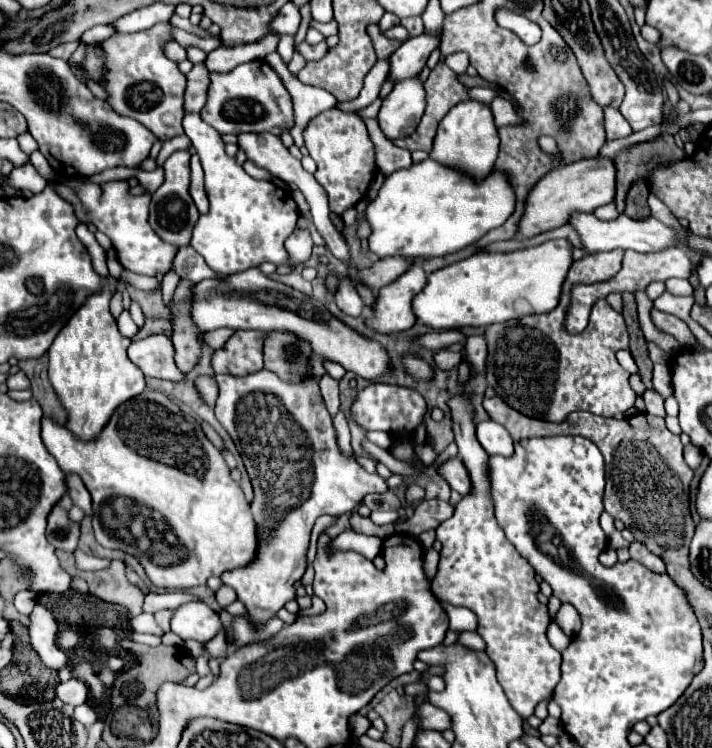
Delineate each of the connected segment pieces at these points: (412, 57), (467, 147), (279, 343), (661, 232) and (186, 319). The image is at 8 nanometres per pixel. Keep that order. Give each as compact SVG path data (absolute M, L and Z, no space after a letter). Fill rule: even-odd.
M418 35L418 37L410 37L408 41L402 43L400 49L396 49L390 55L390 73L388 79L392 83L410 79L420 75L420 71L426 65L428 55L440 45L440 37L432 37L432 35Z
M462 101L442 119L438 125L438 133L430 151L430 159L452 167L460 173L468 173L468 177L482 181L494 167L498 155L498 131L490 113L490 107L480 101Z
M268 331L264 337L264 367L278 373L284 381L302 381L310 375L310 345L294 333Z
M572 213L568 223L572 227L576 227L576 233L578 233L586 253L612 251L612 249L618 249L618 247L620 249L634 249L634 251L640 251L640 253L648 253L648 251L660 251L660 249L670 247L676 241L680 241L680 237L676 237L676 233L670 227L666 227L664 223L660 223L654 217L636 221L636 219L626 217L626 215L620 215L620 217L612 219L612 221L602 221L594 213Z
M180 281L174 293L174 307L172 307L172 315L174 315L174 359L176 365L182 373L188 373L198 357L200 357L200 331L194 327L194 323L190 321L190 287L194 283L190 281Z

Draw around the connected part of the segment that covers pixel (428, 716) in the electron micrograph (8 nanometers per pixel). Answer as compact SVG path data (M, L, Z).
M424 701L416 707L416 713L418 713L418 729L416 731L444 731L444 729L450 729L450 717L434 707L432 703Z

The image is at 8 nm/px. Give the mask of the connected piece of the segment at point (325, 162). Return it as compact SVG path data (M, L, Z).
M340 109L324 111L310 119L310 123L306 125L304 143L310 157L318 165L314 177L328 193L330 211L342 215L348 207L356 205L366 195L368 185L376 173L374 145L368 139L368 129L364 121L358 115L344 113Z

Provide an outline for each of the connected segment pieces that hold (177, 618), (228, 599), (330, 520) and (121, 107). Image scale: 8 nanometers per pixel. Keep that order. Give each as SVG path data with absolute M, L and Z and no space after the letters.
M190 601L180 605L172 617L172 633L182 641L210 641L222 629L222 621L216 611L200 601Z
M222 585L222 587L216 591L216 601L218 601L220 609L226 609L226 605L230 605L234 599L236 599L236 593L234 593L234 589L230 589L228 585Z
M322 515L318 521L316 521L316 525L314 525L314 529L312 529L312 541L310 541L310 549L308 549L308 563L312 563L314 561L314 557L316 557L316 547L318 547L318 537L330 527L330 525L334 525L336 523L336 517L332 517L332 515Z
M158 23L146 31L116 33L108 41L102 41L102 47L106 49L108 55L106 69L110 79L104 85L106 91L110 93L108 103L120 115L140 121L162 141L184 133L182 95L186 87L186 77L178 71L178 65L170 61L162 51L162 43L168 39L170 39L170 23Z

